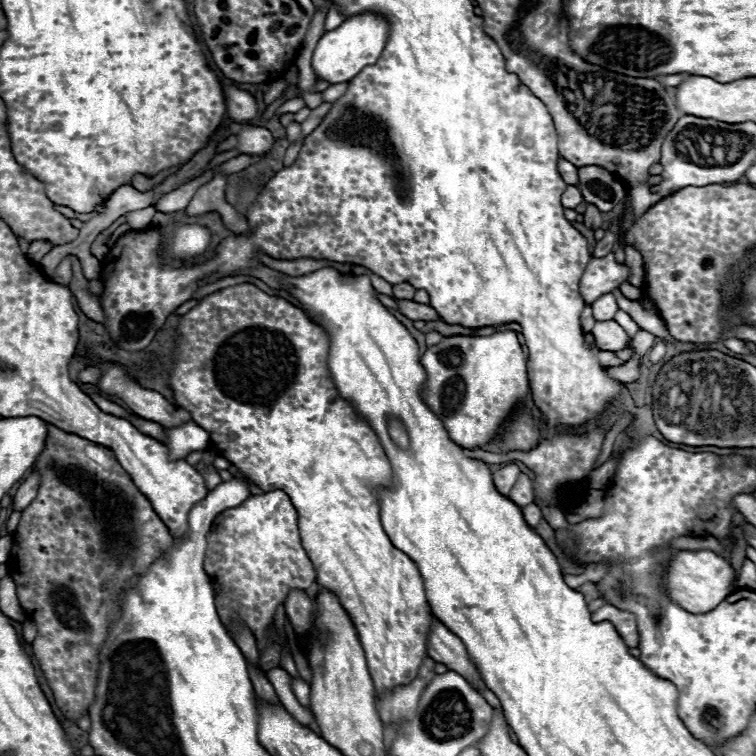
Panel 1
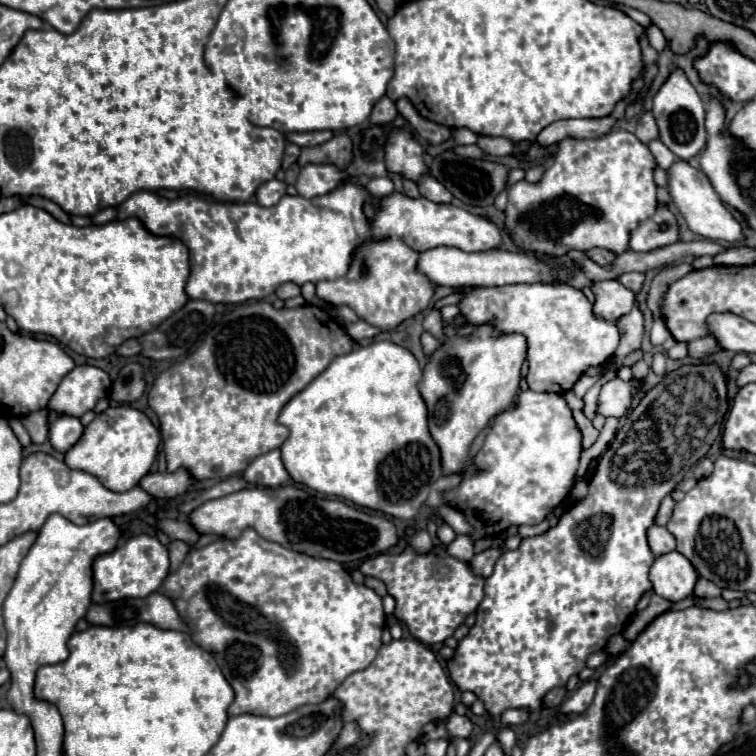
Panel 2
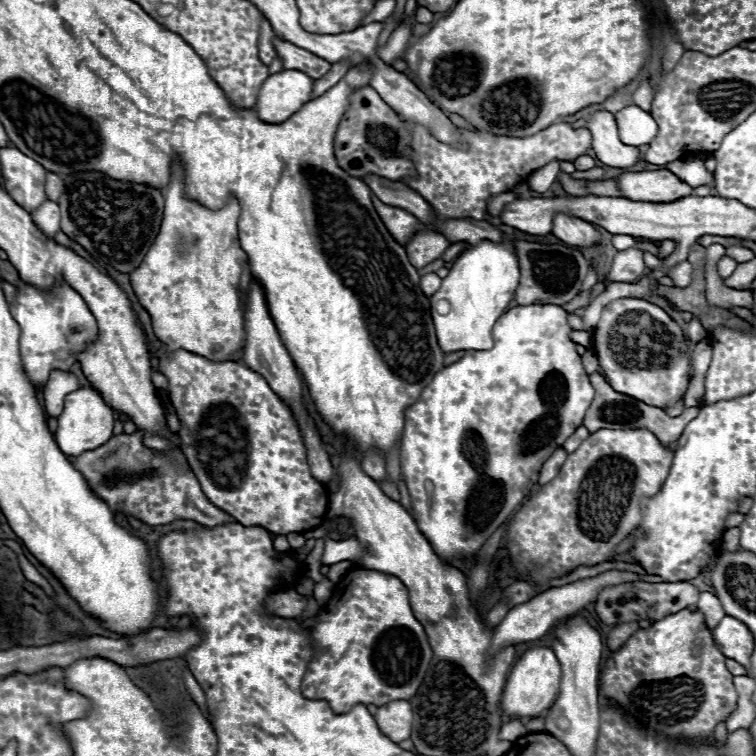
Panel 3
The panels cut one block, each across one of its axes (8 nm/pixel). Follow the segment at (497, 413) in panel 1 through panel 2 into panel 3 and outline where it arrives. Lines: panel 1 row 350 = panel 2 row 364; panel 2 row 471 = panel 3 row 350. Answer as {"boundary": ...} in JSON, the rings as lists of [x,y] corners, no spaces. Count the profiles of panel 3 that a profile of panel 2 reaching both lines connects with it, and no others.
{"boundary":[[[480,242],[478,246],[468,246],[456,258],[448,276],[442,280],[440,290],[430,296],[432,320],[436,326],[440,348],[444,352],[492,348],[492,326],[512,302],[518,278],[518,258],[512,246],[500,246],[494,242]]]}

